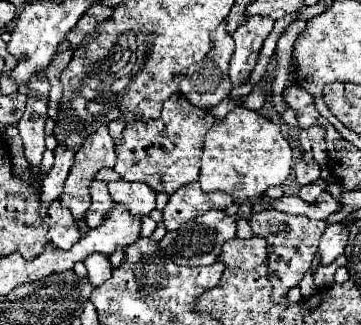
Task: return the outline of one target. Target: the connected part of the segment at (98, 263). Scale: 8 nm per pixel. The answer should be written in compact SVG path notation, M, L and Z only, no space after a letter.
M91 254L85 260L85 266L87 266L87 276L89 276L89 280L95 286L99 286L101 282L105 282L111 276L111 272L113 272L109 256L103 256L103 254Z

